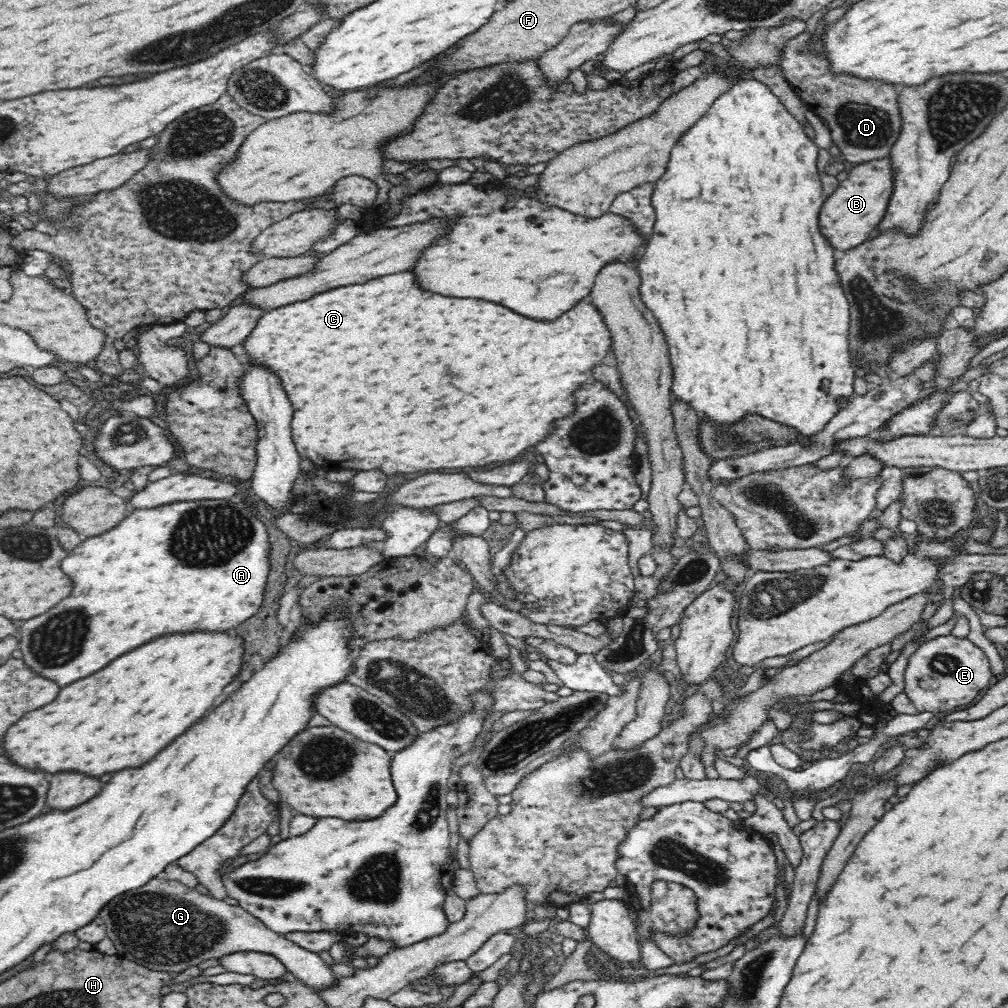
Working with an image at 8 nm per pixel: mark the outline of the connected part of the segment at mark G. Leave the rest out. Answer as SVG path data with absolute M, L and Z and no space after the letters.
M154 877L146 886L112 898L100 910L99 917L105 922L106 934L118 951L117 955L150 970L187 975L204 960L254 951L278 958L284 963L288 978L304 982L314 992L336 984L325 955L310 952L270 930L240 905L230 905L210 894L201 894L179 880Z

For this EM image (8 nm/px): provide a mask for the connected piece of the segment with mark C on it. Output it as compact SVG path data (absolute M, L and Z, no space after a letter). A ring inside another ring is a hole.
M410 272L380 276L366 284L348 284L340 288L332 288L328 292L316 294L310 300L300 300L296 304L284 305L270 309L256 322L252 333L246 338L244 345L248 361L252 365L264 364L272 368L294 404L294 420L292 420L292 438L300 456L310 456L314 464L322 468L356 468L356 470L372 470L378 468L386 474L410 474L420 470L440 470L440 468L466 468L466 466L486 466L492 462L506 462L516 458L528 446L534 446L548 438L554 430L554 422L558 418L566 418L574 412L574 392L593 381L592 368L600 362L610 362L612 351L611 333L602 319L598 309L589 298L575 304L554 320L532 320L520 316L500 304L492 304L486 300L460 300L460 298L442 298L438 294L426 292L414 284L414 276Z

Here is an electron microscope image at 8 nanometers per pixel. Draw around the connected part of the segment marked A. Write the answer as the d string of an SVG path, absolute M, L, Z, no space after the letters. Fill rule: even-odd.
M230 499L187 500L163 504L156 508L134 509L115 528L108 529L100 536L83 538L78 548L74 548L72 554L62 560L62 568L74 582L72 594L68 598L64 598L60 604L56 604L56 608L48 610L46 614L24 621L18 634L18 647L24 654L24 662L34 672L40 672L40 676L54 680L58 686L66 686L70 682L86 678L86 676L102 670L108 662L122 656L124 652L130 652L130 650L138 648L140 644L144 644L152 638L158 638L162 634L196 632L196 630L226 632L226 630L236 628L239 624L248 620L248 617L254 616L258 612L258 608L262 606L264 590L267 586L268 574L270 574L270 541L268 541L266 525L258 519L247 503L232 502Z

